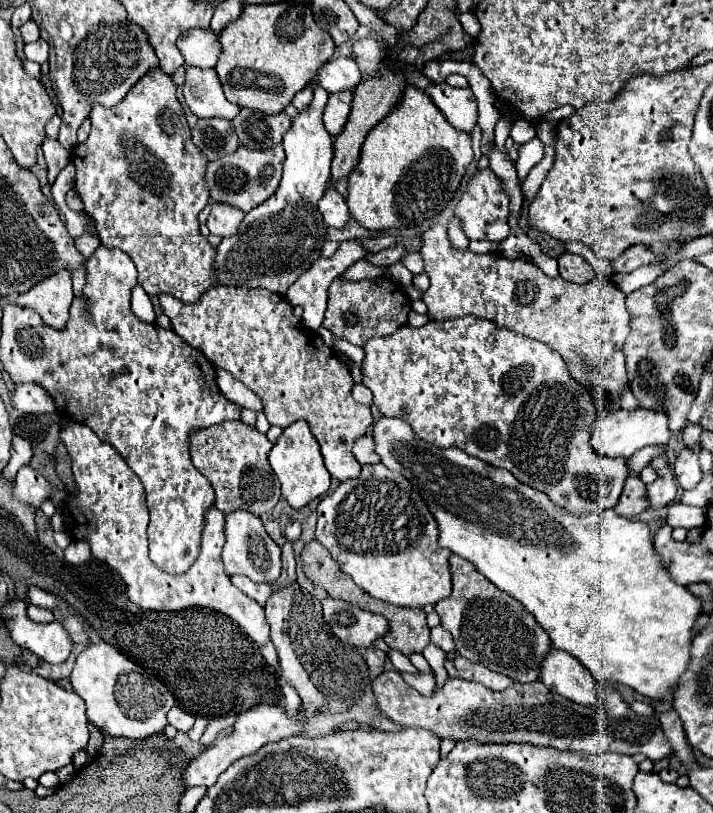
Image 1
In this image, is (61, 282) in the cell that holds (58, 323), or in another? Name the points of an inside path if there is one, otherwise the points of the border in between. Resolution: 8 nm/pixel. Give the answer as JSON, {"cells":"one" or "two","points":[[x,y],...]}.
{"cells":"one","points":[[62,303]]}

